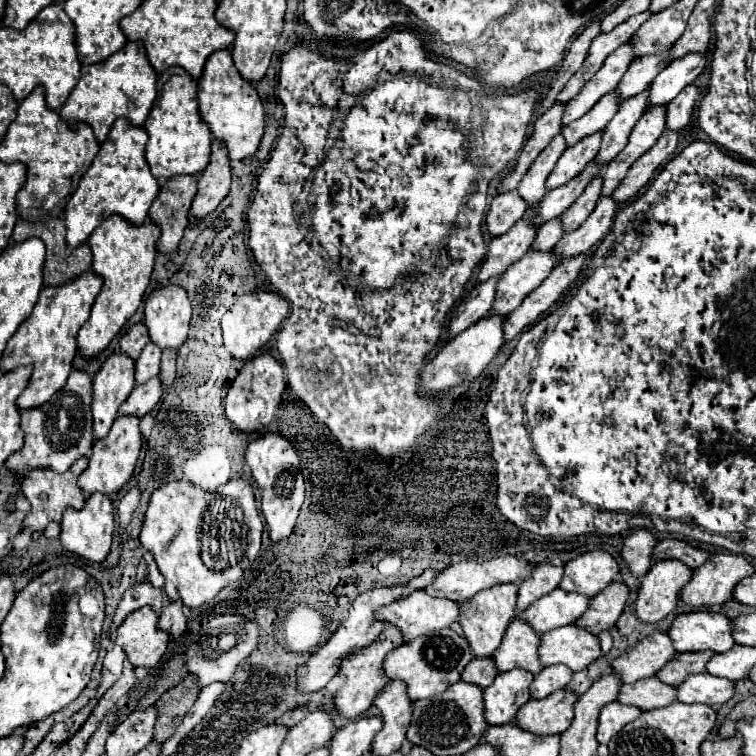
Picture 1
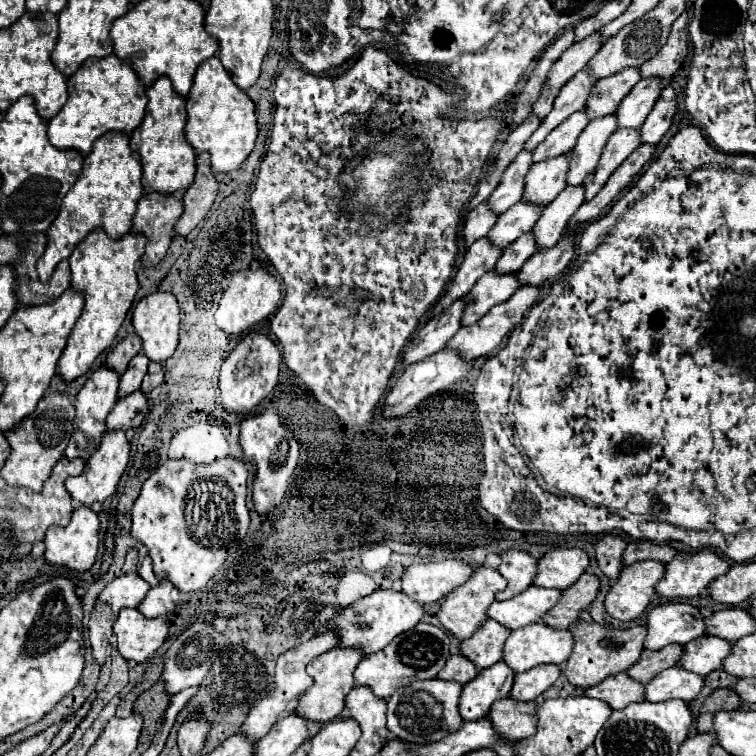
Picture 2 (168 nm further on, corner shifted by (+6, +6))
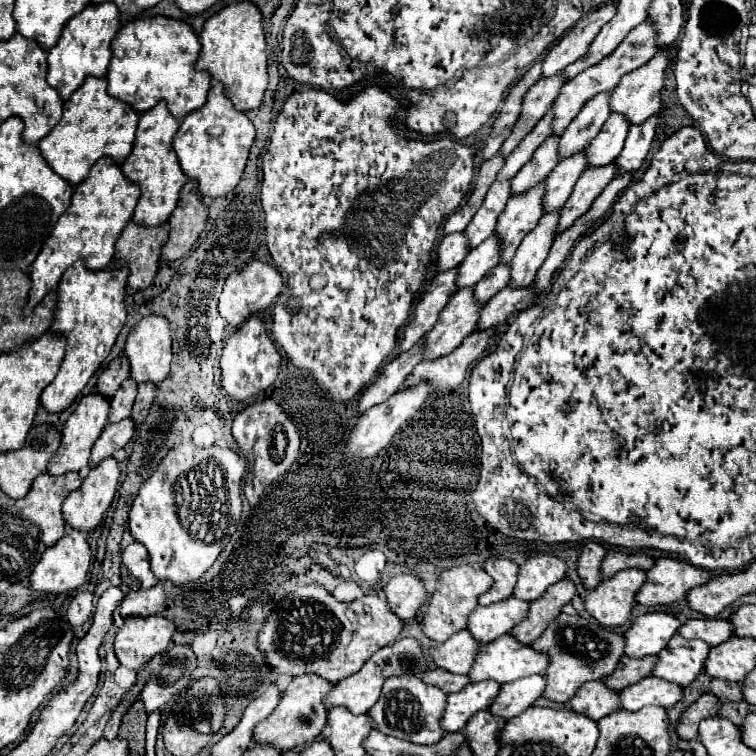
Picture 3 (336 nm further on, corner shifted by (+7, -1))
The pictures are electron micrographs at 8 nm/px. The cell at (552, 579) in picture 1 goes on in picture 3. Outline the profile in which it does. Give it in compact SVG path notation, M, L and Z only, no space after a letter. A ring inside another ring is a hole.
M491 557L485 561L485 571L493 577L493 587L479 597L481 605L491 605L503 599L509 599L513 595L517 575L519 575L519 565L503 559L503 557Z

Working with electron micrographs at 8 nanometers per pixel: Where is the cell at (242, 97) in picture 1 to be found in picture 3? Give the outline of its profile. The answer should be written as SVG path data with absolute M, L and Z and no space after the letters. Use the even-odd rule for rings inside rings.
M215 83L209 89L205 105L191 111L181 121L181 127L173 139L173 149L179 157L183 173L199 181L201 197L215 199L227 195L239 183L253 139L255 127L251 119L243 111L235 111L233 103L223 93L223 85Z

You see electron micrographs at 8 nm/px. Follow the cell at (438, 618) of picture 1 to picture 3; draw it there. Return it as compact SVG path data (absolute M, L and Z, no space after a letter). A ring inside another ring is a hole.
M307 585L287 595L275 607L275 611L267 617L265 627L259 633L257 647L265 653L267 663L277 673L291 675L291 677L305 675L305 673L317 673L317 675L323 675L327 681L339 683L341 679L357 673L375 651L379 651L385 645L391 645L399 637L403 627L405 623L391 611L391 607L387 607L387 599L381 595L379 597L369 595L369 597L351 601L351 603L341 603L333 595L329 595L323 587Z

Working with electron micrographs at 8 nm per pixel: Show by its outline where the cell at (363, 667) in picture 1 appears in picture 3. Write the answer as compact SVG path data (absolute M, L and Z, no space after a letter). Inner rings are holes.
M321 675L293 677L289 687L283 691L281 703L275 707L275 711L255 727L255 741L271 743L279 747L279 751L311 743L315 737L321 735L323 727L327 725L327 707L323 705L323 699L333 687L335 683L327 683L327 679L323 679Z

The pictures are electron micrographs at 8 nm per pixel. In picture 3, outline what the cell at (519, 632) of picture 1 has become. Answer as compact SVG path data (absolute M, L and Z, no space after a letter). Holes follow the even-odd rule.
M467 629L455 633L445 643L435 645L431 657L437 667L443 667L457 675L467 675L475 663L475 655L483 643L479 643Z

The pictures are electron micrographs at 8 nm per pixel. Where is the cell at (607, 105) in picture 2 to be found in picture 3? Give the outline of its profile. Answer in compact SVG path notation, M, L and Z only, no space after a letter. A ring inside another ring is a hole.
M607 93L595 95L591 103L583 105L583 111L569 123L567 131L561 135L559 141L559 155L569 157L573 153L579 153L595 139L595 135L601 131L603 123L607 121L611 109L607 107Z

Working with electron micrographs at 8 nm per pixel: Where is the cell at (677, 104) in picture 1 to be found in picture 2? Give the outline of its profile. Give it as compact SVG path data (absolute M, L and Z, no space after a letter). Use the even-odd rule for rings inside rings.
M668 86L660 92L652 112L648 114L648 118L640 126L642 144L658 144L660 138L664 136L664 132L672 124L674 112L676 112L676 92L672 86Z

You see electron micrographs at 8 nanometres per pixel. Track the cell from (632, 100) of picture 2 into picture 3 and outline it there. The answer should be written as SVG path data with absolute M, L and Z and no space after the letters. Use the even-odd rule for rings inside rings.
M609 115L601 133L587 147L589 167L601 167L601 165L613 163L619 151L623 149L623 139L627 137L627 131L629 127L623 115Z

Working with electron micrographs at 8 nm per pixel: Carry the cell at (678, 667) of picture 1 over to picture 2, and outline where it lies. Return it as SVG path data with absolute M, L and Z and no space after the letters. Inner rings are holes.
M670 644L662 650L644 650L642 656L636 660L636 664L632 664L632 668L626 670L626 674L636 680L646 684L652 676L656 676L656 672L662 672L670 666L678 664L678 658L682 654L682 646L680 644Z

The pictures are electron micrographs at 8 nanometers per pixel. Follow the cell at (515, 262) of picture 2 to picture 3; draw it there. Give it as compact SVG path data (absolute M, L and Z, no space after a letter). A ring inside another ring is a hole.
M501 263L495 269L489 271L489 275L485 275L477 285L475 285L475 297L481 303L487 303L487 299L491 299L491 295L497 295L503 287L507 287L507 279L511 273L511 265L509 263Z

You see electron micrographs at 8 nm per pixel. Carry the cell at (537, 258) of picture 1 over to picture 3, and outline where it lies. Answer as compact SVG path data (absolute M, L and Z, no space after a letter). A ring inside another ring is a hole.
M473 287L459 289L441 311L437 325L427 333L427 337L423 337L427 343L425 359L447 355L475 331L475 319L479 319L479 307L483 307L483 303L475 303L475 295L471 295L471 291Z

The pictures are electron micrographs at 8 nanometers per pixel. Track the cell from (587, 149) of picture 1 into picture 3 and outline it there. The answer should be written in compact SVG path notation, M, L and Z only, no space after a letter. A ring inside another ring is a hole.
M545 181L527 189L523 195L513 195L499 215L495 233L503 239L503 257L501 263L509 263L515 255L515 249L523 241L523 237L535 229L539 219L545 215L543 211L543 187Z

